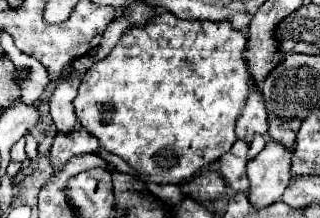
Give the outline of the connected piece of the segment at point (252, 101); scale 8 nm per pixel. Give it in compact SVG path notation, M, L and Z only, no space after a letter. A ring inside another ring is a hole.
M249 80L249 96L235 124L235 134L237 138L251 142L253 134L265 134L265 132L267 132L267 114L263 106L263 96L255 86L255 82Z

